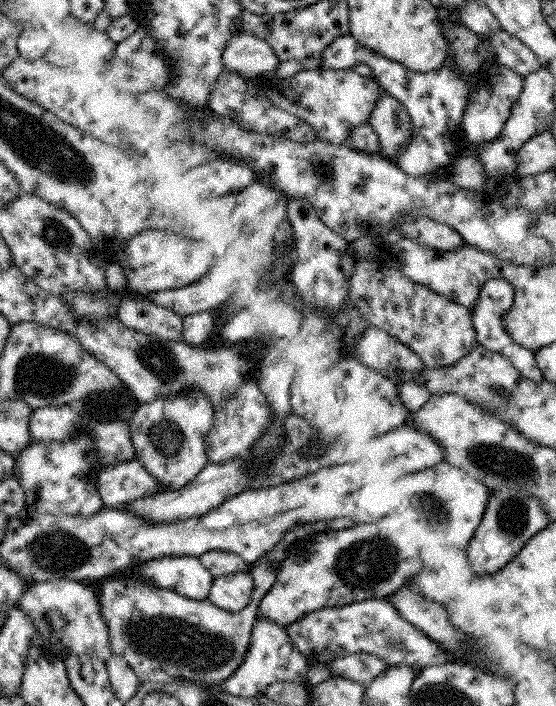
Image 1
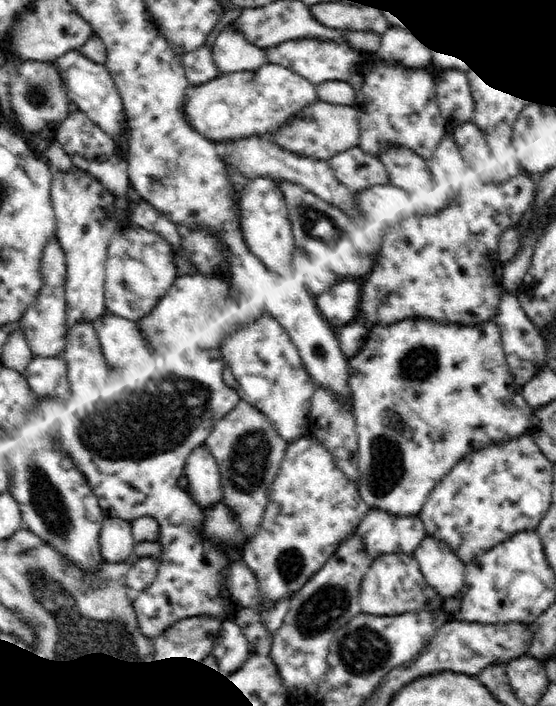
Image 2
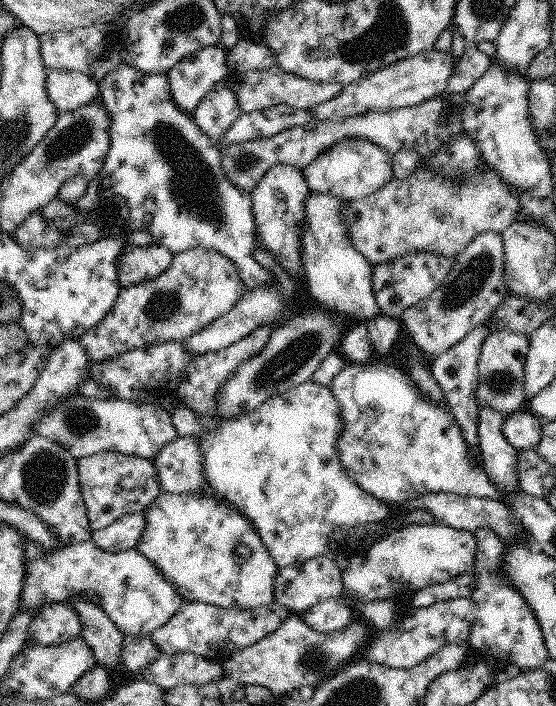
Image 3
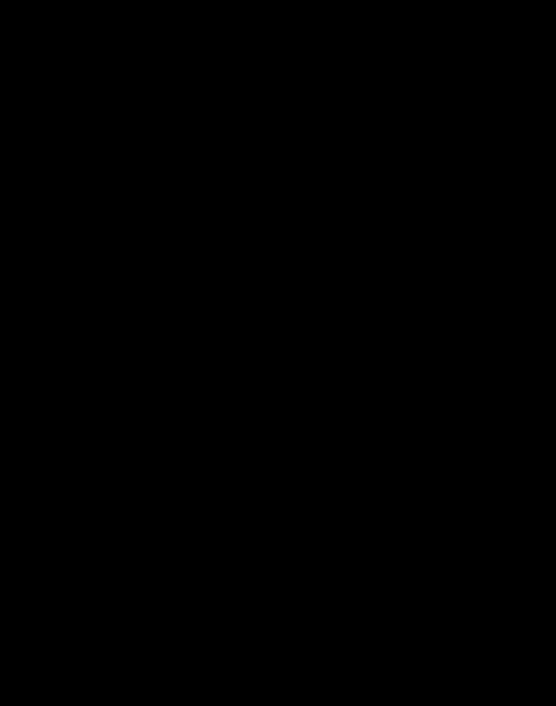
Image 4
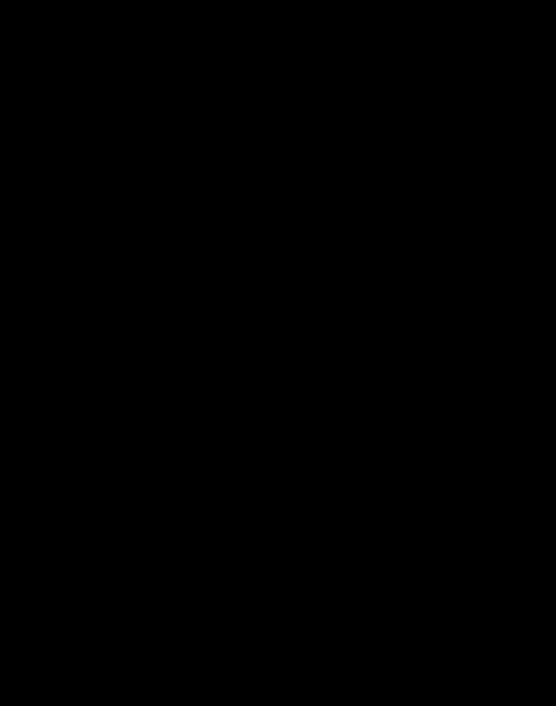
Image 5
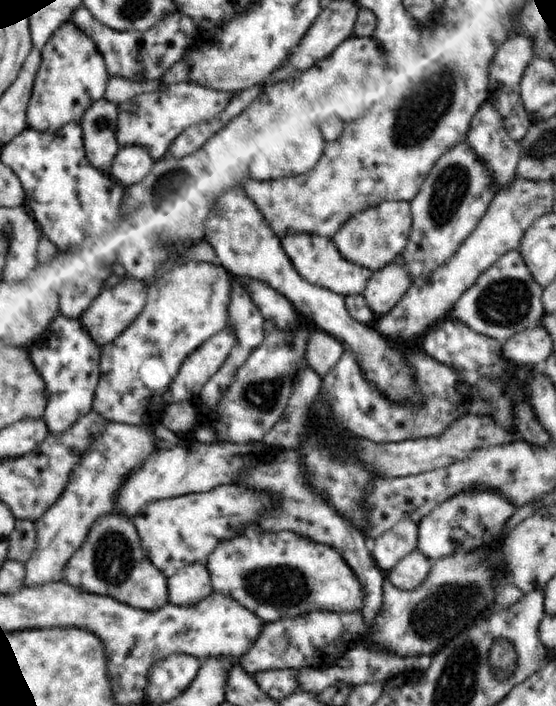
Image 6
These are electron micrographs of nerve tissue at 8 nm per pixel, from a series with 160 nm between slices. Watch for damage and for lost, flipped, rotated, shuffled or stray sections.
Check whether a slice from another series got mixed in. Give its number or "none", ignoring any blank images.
none

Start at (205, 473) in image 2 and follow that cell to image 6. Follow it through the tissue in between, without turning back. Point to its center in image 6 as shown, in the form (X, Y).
(115, 310)

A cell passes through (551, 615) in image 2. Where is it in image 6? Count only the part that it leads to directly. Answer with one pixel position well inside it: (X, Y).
(278, 684)

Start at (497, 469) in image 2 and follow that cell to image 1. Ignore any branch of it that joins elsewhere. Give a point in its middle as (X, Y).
(372, 561)

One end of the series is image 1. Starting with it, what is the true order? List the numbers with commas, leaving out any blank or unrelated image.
1, 6, 3, 2

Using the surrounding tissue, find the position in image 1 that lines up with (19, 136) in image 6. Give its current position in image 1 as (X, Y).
(452, 69)

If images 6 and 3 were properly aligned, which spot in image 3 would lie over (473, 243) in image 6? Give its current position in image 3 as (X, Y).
(492, 319)

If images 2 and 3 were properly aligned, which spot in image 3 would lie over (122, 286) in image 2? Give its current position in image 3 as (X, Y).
(329, 147)

